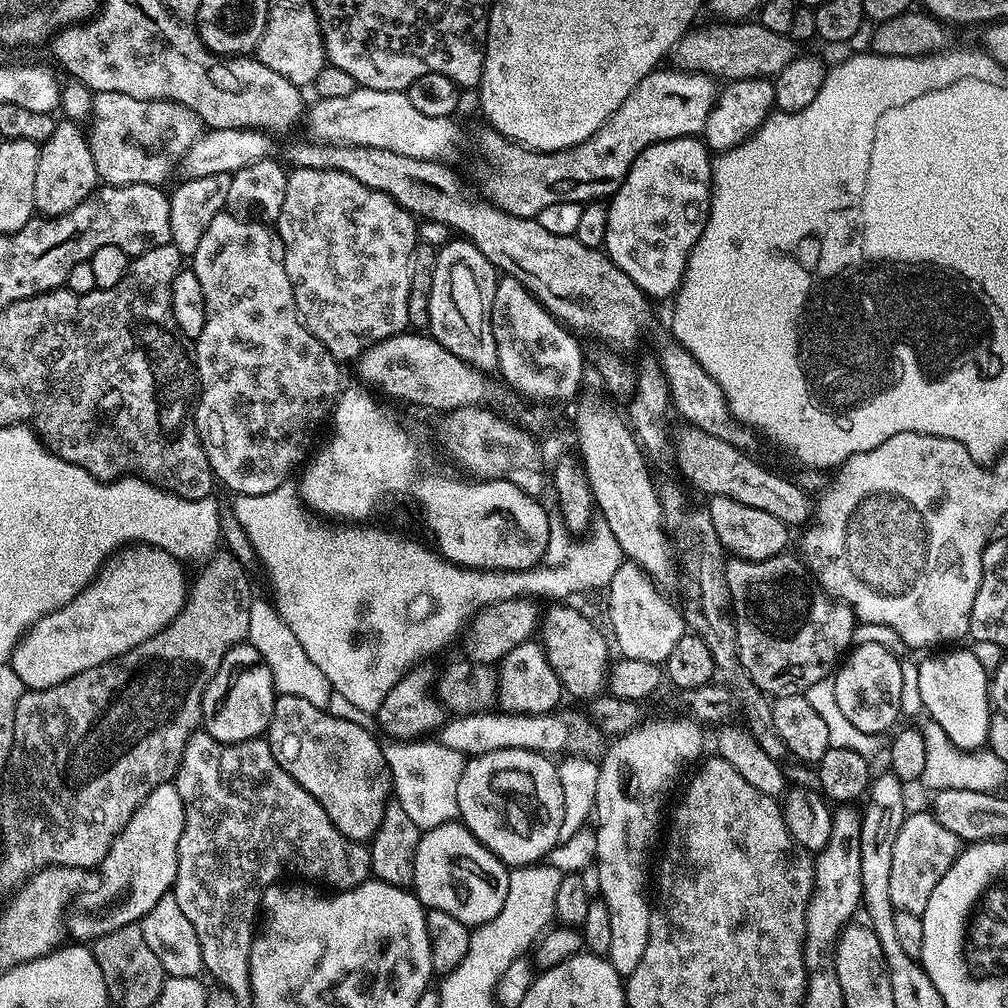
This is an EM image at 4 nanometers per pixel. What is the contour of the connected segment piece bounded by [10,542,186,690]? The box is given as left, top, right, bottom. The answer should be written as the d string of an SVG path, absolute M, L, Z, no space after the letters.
M133 542L119 549L105 560L104 567L69 604L34 622L16 643L10 663L18 678L22 678L25 689L46 690L50 686L58 686L66 682L66 678L74 678L74 674L90 670L90 666L102 666L102 662L134 650L134 646L146 642L146 638L158 634L158 630L174 622L186 595L184 572L180 568L183 568L181 561L151 544Z

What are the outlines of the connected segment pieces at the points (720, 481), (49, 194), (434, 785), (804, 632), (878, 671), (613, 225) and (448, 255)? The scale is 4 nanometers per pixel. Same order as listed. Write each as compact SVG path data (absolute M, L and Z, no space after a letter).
M687 422L679 426L681 428L676 433L671 433L670 444L673 449L676 447L676 464L685 476L683 479L697 493L705 492L705 497L708 498L734 498L734 502L742 502L746 506L754 506L754 510L766 510L766 514L774 514L774 518L784 524L793 523L792 516L788 513L788 495L796 488L794 481L763 468L754 457L748 456L752 454L745 449L730 446L730 442L722 442L722 438L714 438L714 434L706 434L706 430L698 426Z
M57 119L54 132L40 144L38 174L34 174L34 202L40 216L60 216L74 210L98 187L94 154L90 154L85 129L77 121Z
M460 752L451 753L452 760L436 760L433 764L396 764L391 765L392 787L395 803L406 810L414 826L427 830L443 823L455 821L460 815L458 810L458 778L466 763Z
M788 555L771 556L765 560L732 558L727 561L722 577L732 595L731 611L734 613L738 658L754 685L772 698L804 694L810 686L814 686L814 682L829 679L846 650L852 648L851 635L858 623L847 604L833 600L821 588L799 555Z
M866 644L853 647L835 669L836 705L846 718L850 718L857 733L884 732L896 719L901 719L901 661L901 657L895 656L885 646Z
M683 136L682 138L674 138L673 140L663 140L646 150L642 150L642 154L638 154L638 158L634 158L634 162L630 166L630 170L626 174L622 186L618 186L618 190L607 201L608 217L606 218L606 238L604 239L603 251L612 259L614 266L618 266L618 270L622 270L622 274L629 276L640 287L645 297L675 297L676 292L680 288L680 283L684 281L684 271L686 270L688 255L692 253L692 248L698 242L698 238L706 226L706 222L708 221L708 207L712 204L712 161L713 159L710 157L709 149L706 147L703 139L696 136Z
M452 238L449 244L440 244L434 266L434 286L430 286L428 327L432 339L438 341L450 354L462 358L471 368L483 374L495 373L498 368L498 350L492 329L492 307L498 270L472 245L471 240Z

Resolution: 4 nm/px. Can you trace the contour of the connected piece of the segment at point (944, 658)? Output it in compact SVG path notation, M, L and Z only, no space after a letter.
M952 650L937 651L919 661L918 687L923 711L934 722L938 722L942 730L946 730L956 745L969 750L983 749L988 742L990 673L982 668L982 663L978 662L972 650L948 651Z

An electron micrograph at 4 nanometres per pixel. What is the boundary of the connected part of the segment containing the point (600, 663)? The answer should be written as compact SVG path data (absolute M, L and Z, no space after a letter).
M556 602L551 606L552 609L548 613L543 613L542 619L538 624L538 640L542 645L546 658L550 662L550 666L554 670L554 674L558 674L560 679L560 687L565 693L568 692L572 696L588 696L587 698L595 698L605 691L606 675L610 666L608 660L608 644L610 648L610 640L607 635L604 636L598 629L592 625L592 620L588 616L583 616L576 608L571 608L571 603Z

